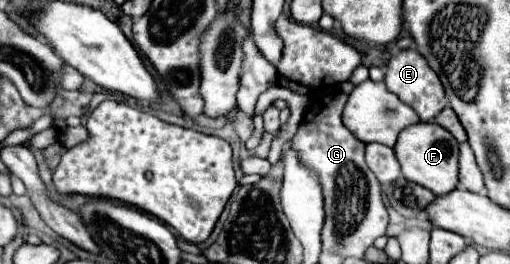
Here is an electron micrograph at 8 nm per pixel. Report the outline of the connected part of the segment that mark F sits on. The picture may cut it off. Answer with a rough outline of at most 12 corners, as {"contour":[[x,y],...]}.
{"contour":[[435,123],[399,133],[405,179],[437,197],[457,187],[457,139]]}

